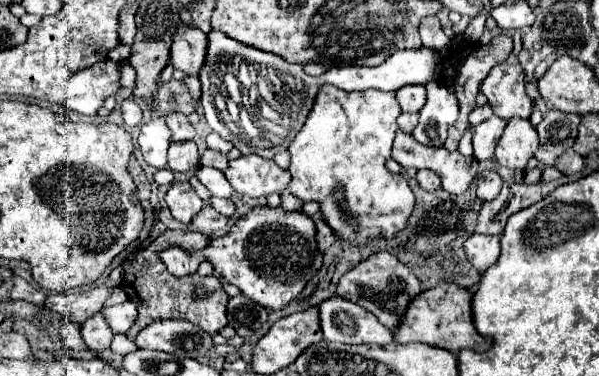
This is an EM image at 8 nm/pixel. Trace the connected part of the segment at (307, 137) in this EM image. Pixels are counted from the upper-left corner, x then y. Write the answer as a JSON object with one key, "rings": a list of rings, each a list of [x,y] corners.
{"rings":[[[324,85],[318,91],[314,109],[310,111],[302,131],[296,135],[290,153],[290,193],[304,203],[316,201],[320,205],[320,215],[336,237],[356,245],[366,245],[372,239],[392,239],[406,229],[406,223],[414,211],[414,193],[402,175],[394,175],[386,169],[386,159],[390,159],[392,143],[396,135],[396,119],[400,115],[398,101],[394,93],[384,91],[360,91],[348,93],[334,85]]]}

